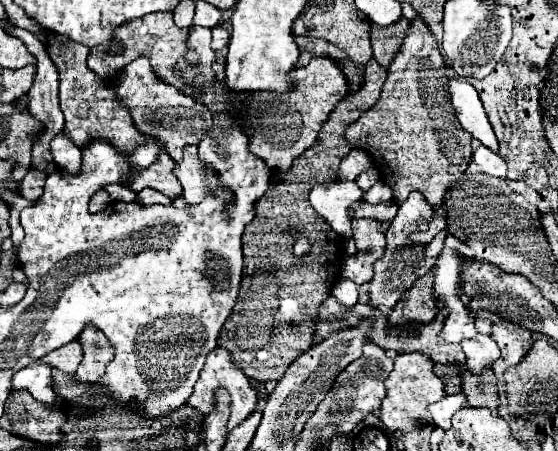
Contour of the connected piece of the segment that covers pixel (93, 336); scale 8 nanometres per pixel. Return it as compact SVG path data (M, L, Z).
M86 327L80 337L78 337L82 349L84 349L84 359L74 375L78 383L96 383L102 375L106 365L114 357L114 349L110 341L104 337L102 331L94 327Z

